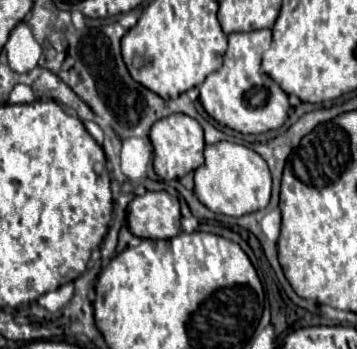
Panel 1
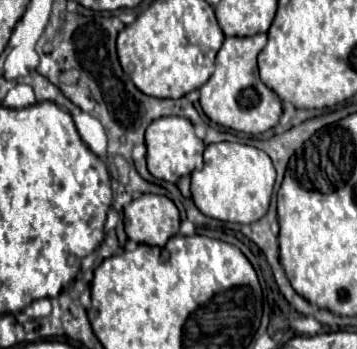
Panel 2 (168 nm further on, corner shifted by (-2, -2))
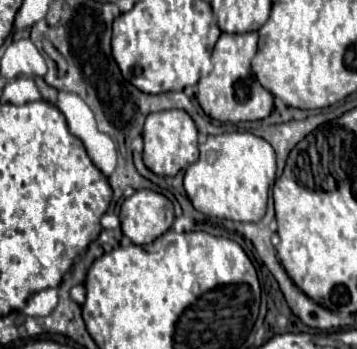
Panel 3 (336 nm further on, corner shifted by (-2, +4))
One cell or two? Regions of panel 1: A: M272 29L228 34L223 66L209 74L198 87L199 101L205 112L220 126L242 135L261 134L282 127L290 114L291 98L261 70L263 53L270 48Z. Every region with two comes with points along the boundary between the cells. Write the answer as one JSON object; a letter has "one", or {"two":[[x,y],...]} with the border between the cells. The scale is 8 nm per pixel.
{"A":"one"}

